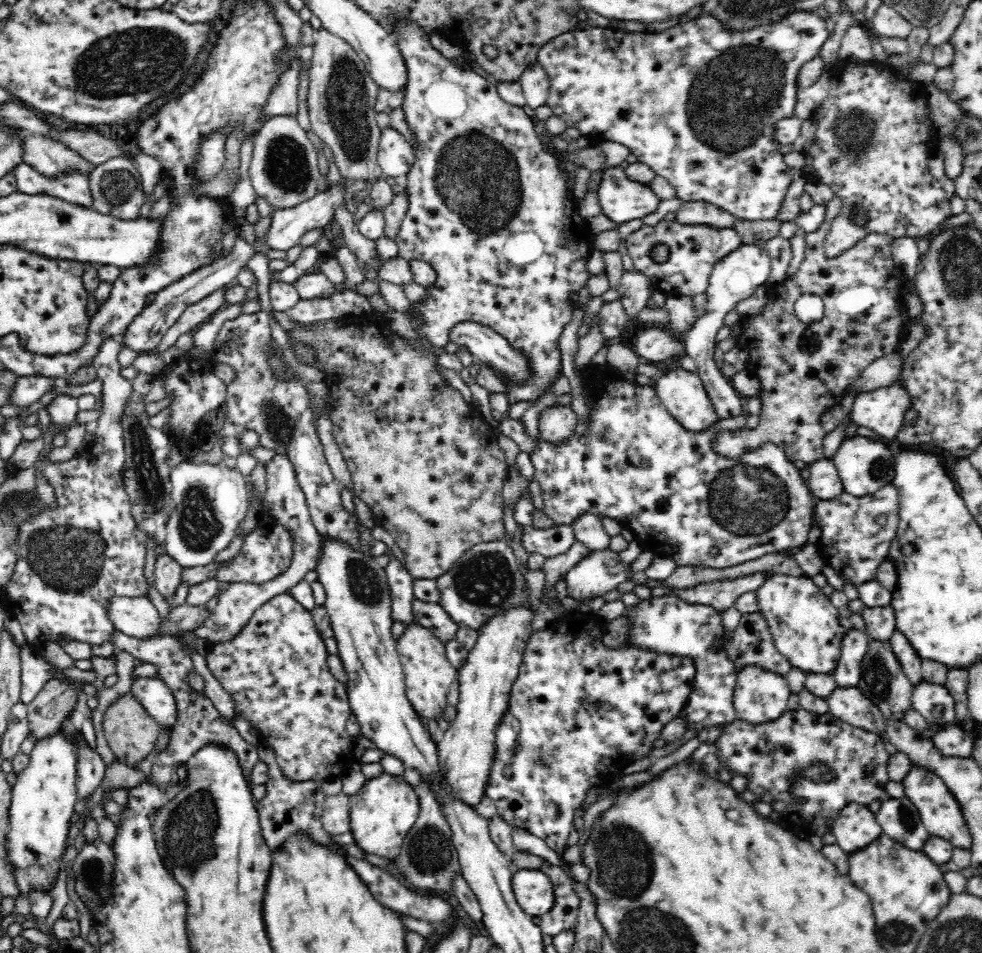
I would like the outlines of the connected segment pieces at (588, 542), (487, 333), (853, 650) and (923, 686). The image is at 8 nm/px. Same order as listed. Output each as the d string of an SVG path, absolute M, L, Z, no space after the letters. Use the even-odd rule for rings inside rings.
M582 512L570 524L575 540L582 542L591 551L608 549L611 536L604 530L602 519L597 514Z
M462 321L448 332L450 348L466 348L476 360L493 369L499 369L509 376L509 380L522 382L528 376L526 355L513 350L506 339L490 327Z
M848 625L848 630L840 640L840 658L833 670L838 687L856 687L860 681L860 664L864 658L869 637Z
M923 680L913 686L911 707L931 724L931 728L955 724L954 698L945 685Z

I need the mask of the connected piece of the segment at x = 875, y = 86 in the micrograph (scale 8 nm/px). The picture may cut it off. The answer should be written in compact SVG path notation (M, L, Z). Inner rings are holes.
M875 60L864 62L848 61L846 68L842 70L842 76L832 80L832 86L830 87L830 92L828 98L822 102L821 108L814 114L812 120L816 123L817 132L815 143L812 148L804 153L806 162L803 166L804 173L807 178L814 179L822 184L828 184L830 188L834 191L835 196L842 200L844 203L844 208L842 208L842 214L832 221L830 230L826 235L824 241L824 250L826 256L840 256L848 248L852 248L856 244L856 240L863 239L870 232L878 232L888 234L891 237L915 237L919 238L921 236L926 236L930 234L932 230L940 227L941 224L953 217L950 201L948 195L944 193L944 190L940 187L940 183L934 179L934 176L930 174L928 170L928 156L932 156L932 152L936 150L939 146L940 137L937 132L933 130L932 123L930 123L929 109L928 109L928 91L927 86L924 86L922 82L913 82L909 80L906 73L901 69L892 68L886 63L876 62ZM859 209L863 209L867 212L867 220L863 223L853 221L851 216L853 213L857 212Z

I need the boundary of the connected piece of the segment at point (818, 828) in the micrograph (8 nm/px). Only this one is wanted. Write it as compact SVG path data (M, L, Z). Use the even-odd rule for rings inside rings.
M802 707L786 709L780 718L776 718L776 720L764 720L764 722L758 724L752 724L747 720L736 718L725 725L722 735L715 741L715 743L719 746L719 759L723 764L725 764L730 770L741 772L748 777L749 785L747 788L756 794L756 800L772 805L774 812L778 812L778 814L784 814L784 816L788 816L788 814L792 814L792 816L798 814L798 816L802 816L804 822L810 824L810 831L808 833L821 836L821 834L824 834L825 832L832 831L834 819L838 816L838 812L840 812L840 810L842 810L842 808L844 808L849 802L868 805L872 800L885 800L886 798L890 798L884 789L884 786L886 786L886 783L889 781L888 770L886 769L889 753L884 749L884 743L882 742L881 736L875 732L852 726L851 724L836 718L836 716L829 712L824 714L814 713L804 710Z

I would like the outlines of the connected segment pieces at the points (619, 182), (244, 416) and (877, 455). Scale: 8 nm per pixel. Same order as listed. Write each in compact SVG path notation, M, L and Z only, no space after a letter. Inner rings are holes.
M623 166L606 169L600 177L598 199L604 218L620 224L654 213L662 200L650 185L628 179Z
M263 311L255 313L239 314L237 318L227 320L215 338L214 347L211 350L214 361L226 362L236 370L236 378L231 384L227 384L225 405L228 408L228 418L235 426L250 429L259 435L259 444L275 454L285 454L293 464L297 472L297 481L304 491L310 520L324 540L340 541L355 552L362 552L358 518L350 509L342 505L340 499L341 485L335 479L329 464L327 463L322 445L316 437L316 429L312 425L312 413L310 413L310 395L306 387L302 387L300 381L280 381L272 377L272 369L266 363L265 349L272 338L270 331L271 317Z
M854 434L841 442L831 459L836 465L839 477L843 482L843 489L852 496L871 495L879 488L893 482L894 457L888 449L885 439L874 440L870 437Z

